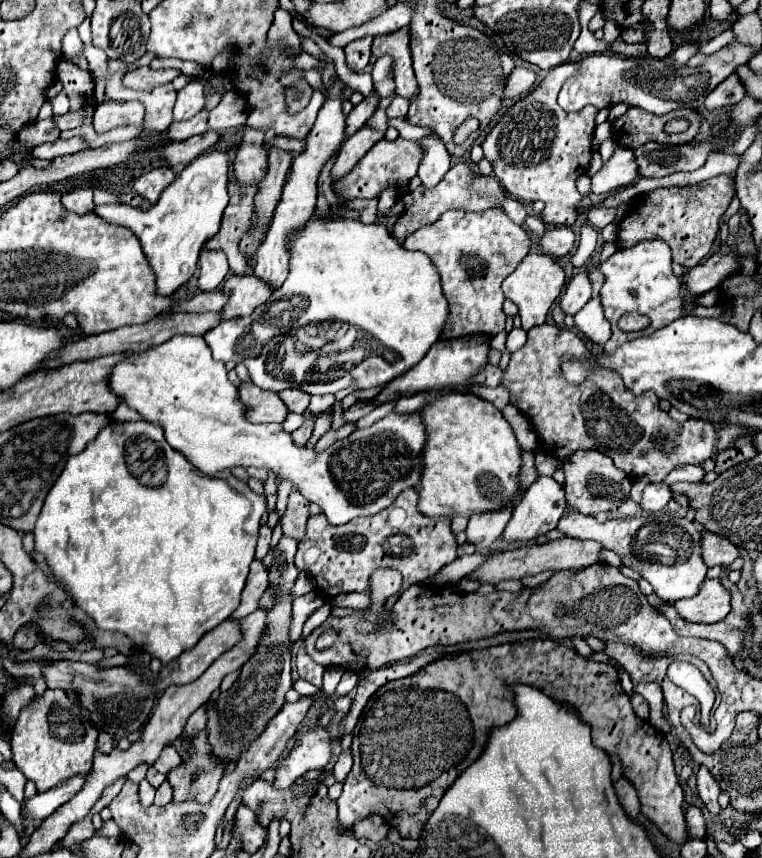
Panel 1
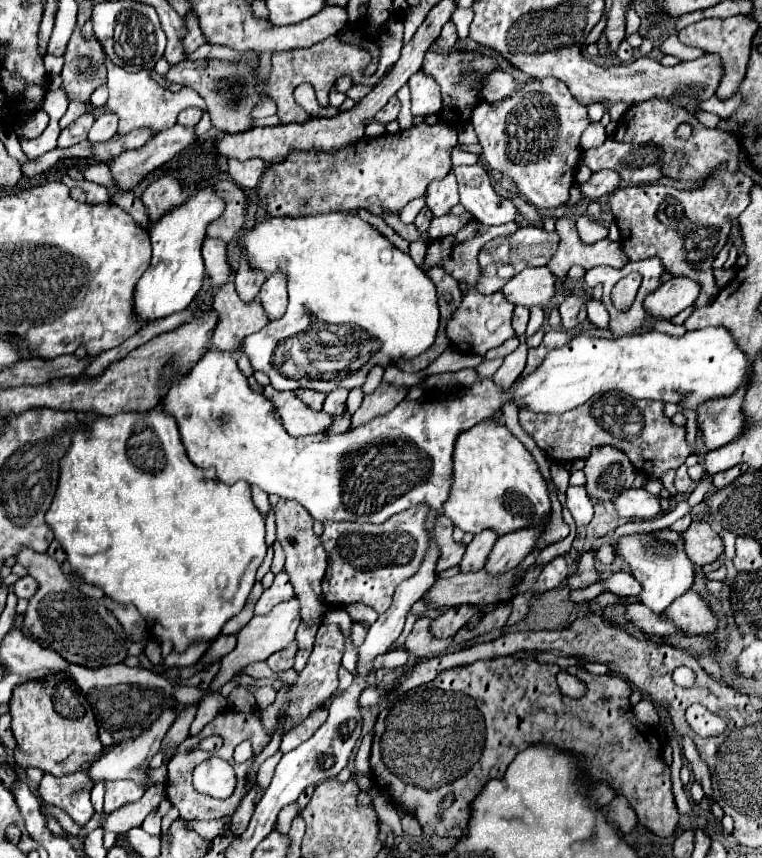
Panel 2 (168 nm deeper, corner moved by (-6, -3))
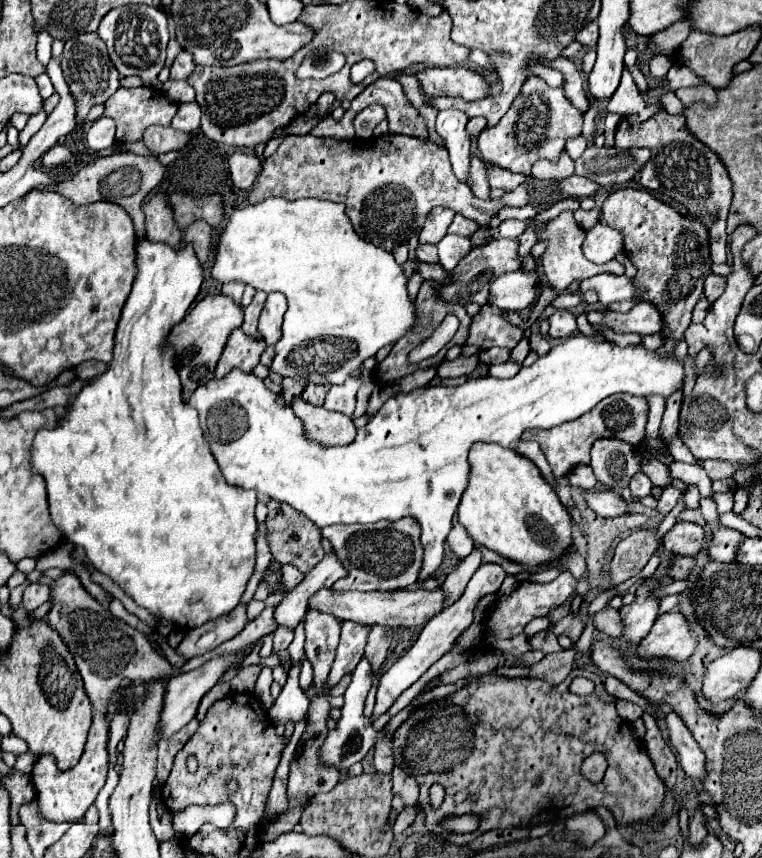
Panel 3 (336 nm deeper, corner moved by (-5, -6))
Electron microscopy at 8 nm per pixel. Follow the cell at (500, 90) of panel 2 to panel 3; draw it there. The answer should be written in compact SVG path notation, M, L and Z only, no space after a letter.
M426 68L416 72L416 80L428 96L460 96L480 100L488 96L488 82L468 68Z

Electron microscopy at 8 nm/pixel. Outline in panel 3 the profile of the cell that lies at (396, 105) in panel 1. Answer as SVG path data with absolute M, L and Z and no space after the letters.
M370 104L366 106L356 118L354 118L354 130L358 138L372 138L372 130L376 124L380 124L384 120L386 112L380 104Z

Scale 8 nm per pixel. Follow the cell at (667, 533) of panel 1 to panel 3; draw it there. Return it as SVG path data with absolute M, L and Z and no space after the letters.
M646 580L636 592L636 600L630 606L620 608L620 616L624 620L624 632L620 634L622 642L640 644L640 640L650 632L660 604L658 598L650 596L650 588L654 586L658 586L656 580Z

